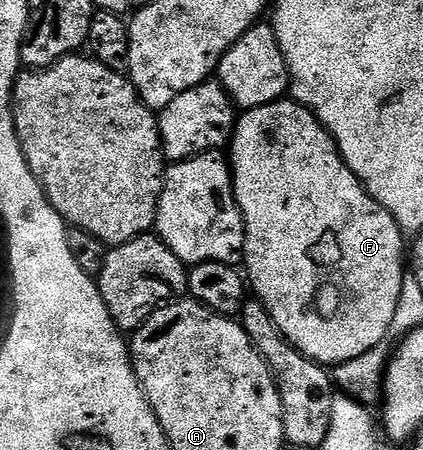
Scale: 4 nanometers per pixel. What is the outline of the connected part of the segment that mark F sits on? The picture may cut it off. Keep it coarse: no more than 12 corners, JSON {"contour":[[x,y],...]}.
{"contour":[[306,106],[238,115],[254,297],[306,358],[380,349],[404,231]]}

